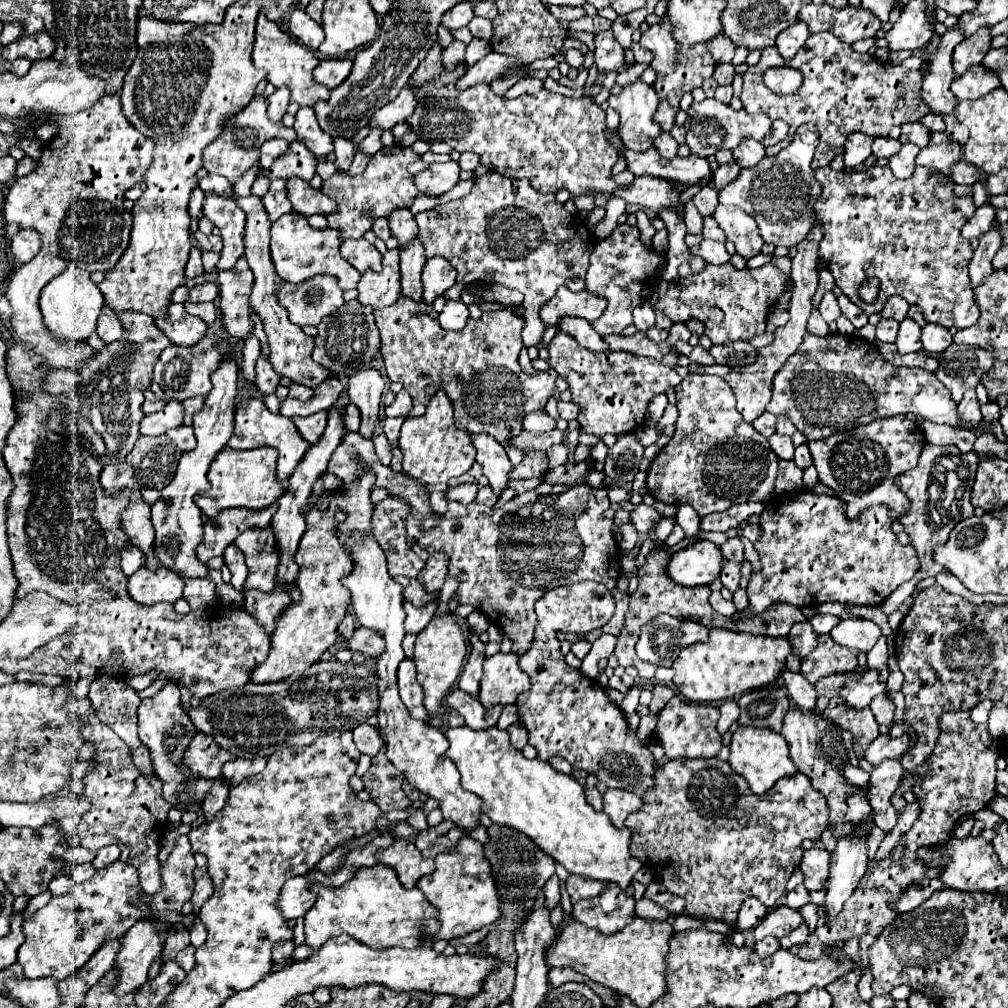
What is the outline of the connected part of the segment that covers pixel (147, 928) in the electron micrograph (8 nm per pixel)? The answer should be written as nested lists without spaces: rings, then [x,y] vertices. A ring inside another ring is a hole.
[[[141,919],[135,923],[123,937],[121,951],[115,959],[115,967],[119,969],[119,987],[115,987],[115,991],[123,995],[141,987],[147,981],[151,963],[161,955],[161,949],[163,935],[159,923],[153,919]]]

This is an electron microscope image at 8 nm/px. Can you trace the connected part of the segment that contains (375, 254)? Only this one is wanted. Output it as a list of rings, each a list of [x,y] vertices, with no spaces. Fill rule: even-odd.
[[[365,237],[345,239],[339,251],[341,251],[341,257],[347,259],[359,273],[365,273],[367,269],[381,271],[381,253]]]

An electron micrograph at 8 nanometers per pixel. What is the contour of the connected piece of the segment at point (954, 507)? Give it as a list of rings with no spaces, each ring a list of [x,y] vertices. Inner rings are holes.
[[[925,445],[919,463],[915,469],[897,475],[895,485],[909,497],[909,511],[907,515],[901,515],[901,523],[905,525],[905,531],[911,537],[911,543],[917,549],[917,555],[921,559],[921,571],[911,581],[913,587],[921,577],[931,577],[935,573],[927,573],[927,569],[933,565],[933,545],[931,543],[945,543],[951,529],[967,519],[973,517],[973,505],[971,505],[971,487],[975,481],[975,469],[979,465],[979,457],[975,453],[959,453],[953,447],[937,447],[937,445]],[[957,481],[957,489],[949,489],[949,485]]]

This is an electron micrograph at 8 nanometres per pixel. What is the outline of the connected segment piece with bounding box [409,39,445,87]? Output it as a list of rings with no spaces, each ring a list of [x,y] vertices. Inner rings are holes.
[[[437,39],[435,47],[431,47],[431,51],[427,53],[427,57],[419,63],[419,67],[415,69],[415,73],[411,75],[409,87],[419,87],[423,83],[431,83],[431,81],[439,79],[439,75],[445,69],[443,61],[441,61],[441,55],[443,55],[443,47],[441,47],[441,43]]]

